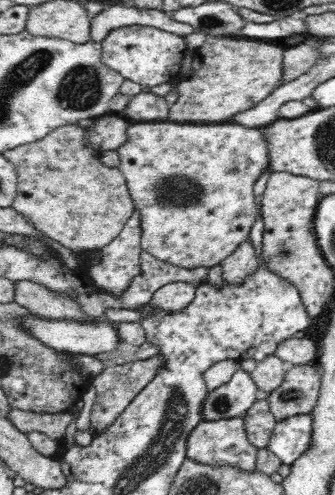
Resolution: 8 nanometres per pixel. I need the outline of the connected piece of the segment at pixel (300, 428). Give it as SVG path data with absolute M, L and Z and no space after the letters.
M313 411L296 414L276 423L268 444L283 464L293 464L313 444Z

